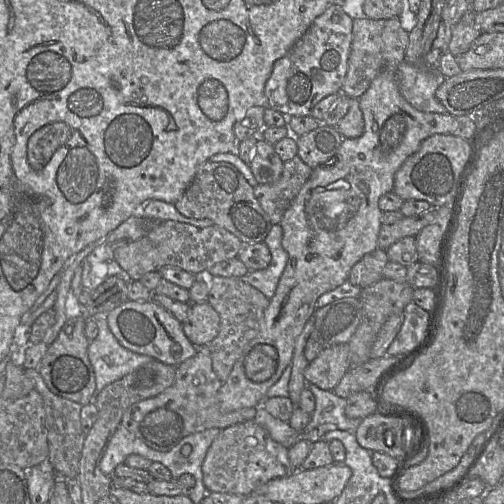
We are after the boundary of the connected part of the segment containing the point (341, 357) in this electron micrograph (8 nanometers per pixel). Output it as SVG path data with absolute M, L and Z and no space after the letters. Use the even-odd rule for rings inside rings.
M348 344L323 350L304 370L307 383L323 390L333 391L350 368Z

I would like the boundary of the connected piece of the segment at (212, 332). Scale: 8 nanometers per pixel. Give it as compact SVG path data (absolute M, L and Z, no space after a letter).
M207 302L190 303L189 316L183 331L196 347L207 347L219 333L220 317Z

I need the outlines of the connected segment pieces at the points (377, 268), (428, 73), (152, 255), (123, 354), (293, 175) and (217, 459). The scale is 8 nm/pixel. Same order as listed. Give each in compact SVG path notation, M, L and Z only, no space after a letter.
M377 247L351 268L347 281L360 288L371 286L383 278L383 269L388 261L386 251Z
M426 55L418 66L406 63L398 65L400 89L406 100L416 109L444 114L448 111L435 94L446 77L425 63Z
M164 221L144 237L119 246L114 255L131 280L140 280L146 273L159 272L165 266L201 274L219 262L237 258L243 245L239 238L217 225L197 227L179 221Z
M104 313L95 314L93 319L97 323L98 334L88 347L88 357L95 372L97 391L154 359L123 347L109 329Z
M296 155L284 162L283 172L276 183L251 185L255 197L274 224L280 222L312 171L313 168Z
M254 420L224 428L212 442L202 464L203 482L208 492L246 497L265 483L292 471L288 449L271 438Z

